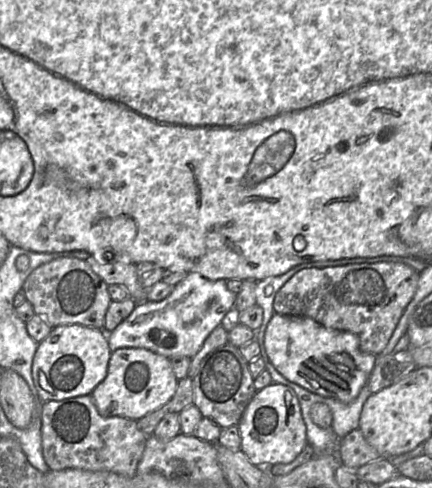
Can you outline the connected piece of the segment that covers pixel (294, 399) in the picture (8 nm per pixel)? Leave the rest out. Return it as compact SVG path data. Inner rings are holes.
M272 383L257 391L246 407L238 424L241 450L257 467L271 467L292 462L307 445L298 397L288 386Z

